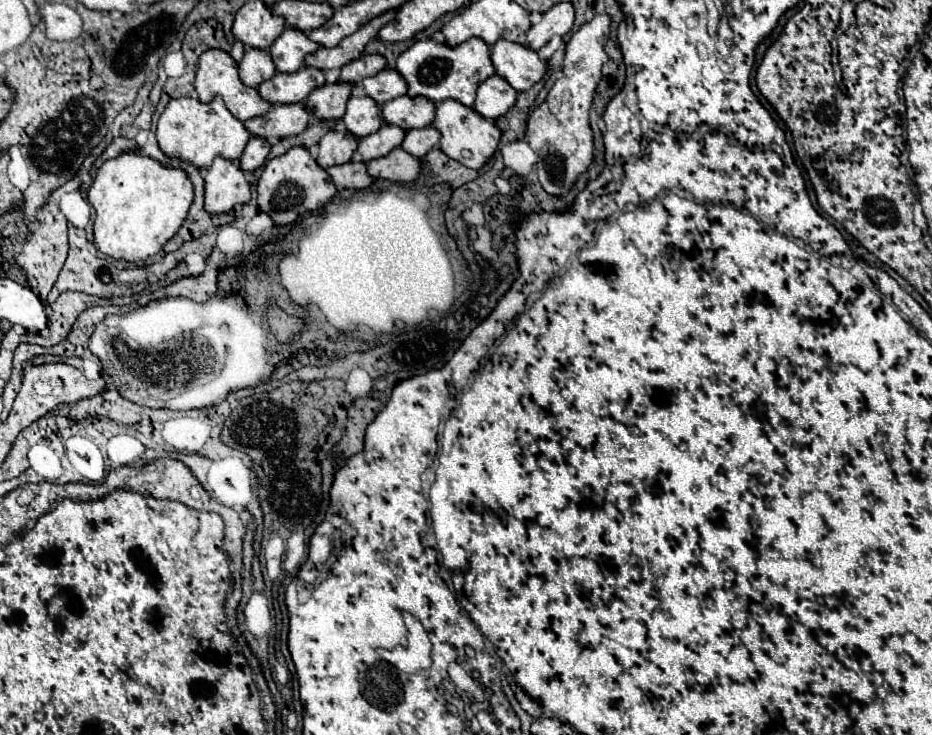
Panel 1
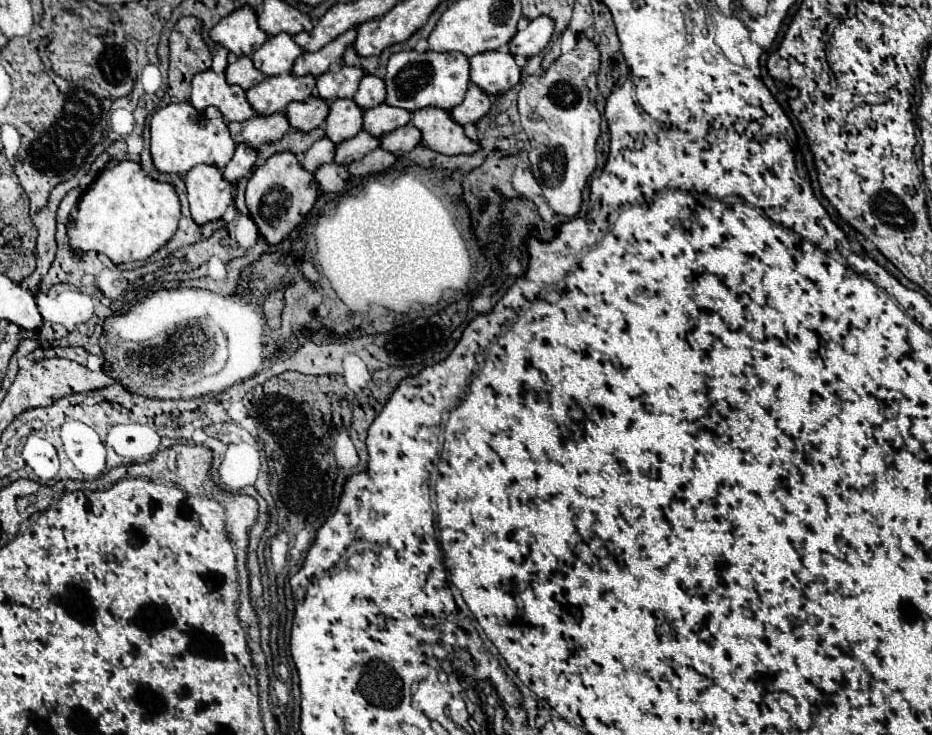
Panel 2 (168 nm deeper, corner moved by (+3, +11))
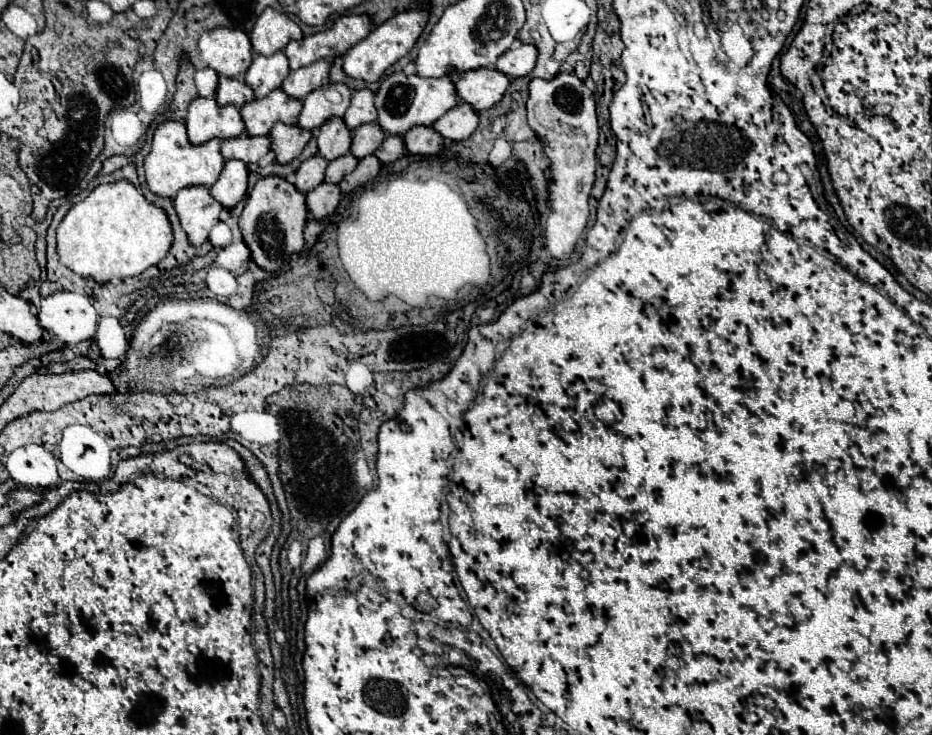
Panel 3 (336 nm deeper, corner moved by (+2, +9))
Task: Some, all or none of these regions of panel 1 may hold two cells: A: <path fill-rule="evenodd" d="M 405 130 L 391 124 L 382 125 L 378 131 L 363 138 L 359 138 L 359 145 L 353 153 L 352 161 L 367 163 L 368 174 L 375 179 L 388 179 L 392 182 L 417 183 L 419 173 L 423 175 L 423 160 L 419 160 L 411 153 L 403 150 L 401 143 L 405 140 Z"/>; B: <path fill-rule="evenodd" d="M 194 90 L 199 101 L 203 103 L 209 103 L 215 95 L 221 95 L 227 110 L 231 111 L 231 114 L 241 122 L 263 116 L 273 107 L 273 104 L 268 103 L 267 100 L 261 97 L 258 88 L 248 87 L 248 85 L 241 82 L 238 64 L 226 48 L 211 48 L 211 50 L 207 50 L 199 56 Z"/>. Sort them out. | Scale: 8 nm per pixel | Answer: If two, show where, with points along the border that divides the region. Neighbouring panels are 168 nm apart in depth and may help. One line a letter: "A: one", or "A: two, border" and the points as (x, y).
A: two, border (400, 146), (396, 146), (389, 152), (373, 158), (367, 163)
B: one

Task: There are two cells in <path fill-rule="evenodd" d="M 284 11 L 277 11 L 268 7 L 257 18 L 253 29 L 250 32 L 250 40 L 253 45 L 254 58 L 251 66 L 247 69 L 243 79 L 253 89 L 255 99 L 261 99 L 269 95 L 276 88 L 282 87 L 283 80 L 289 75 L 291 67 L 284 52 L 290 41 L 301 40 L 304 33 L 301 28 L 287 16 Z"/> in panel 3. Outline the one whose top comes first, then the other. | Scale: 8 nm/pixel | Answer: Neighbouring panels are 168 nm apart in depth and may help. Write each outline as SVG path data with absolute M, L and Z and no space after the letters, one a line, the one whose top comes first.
M268 7L257 18L250 32L254 53L270 56L278 50L284 50L293 40L301 40L304 33L284 11Z
M278 50L270 56L254 53L251 66L243 79L253 89L255 99L261 99L276 88L282 87L283 80L290 71L291 67L284 50Z

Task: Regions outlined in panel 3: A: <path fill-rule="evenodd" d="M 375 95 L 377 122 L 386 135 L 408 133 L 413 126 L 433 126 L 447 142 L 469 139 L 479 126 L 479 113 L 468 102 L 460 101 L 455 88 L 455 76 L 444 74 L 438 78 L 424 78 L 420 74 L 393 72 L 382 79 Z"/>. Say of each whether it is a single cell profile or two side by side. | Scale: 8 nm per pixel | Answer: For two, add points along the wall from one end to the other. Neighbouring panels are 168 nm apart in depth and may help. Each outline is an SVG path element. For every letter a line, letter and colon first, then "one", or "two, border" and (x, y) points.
A: two, border (460, 101), (441, 115), (432, 125)

